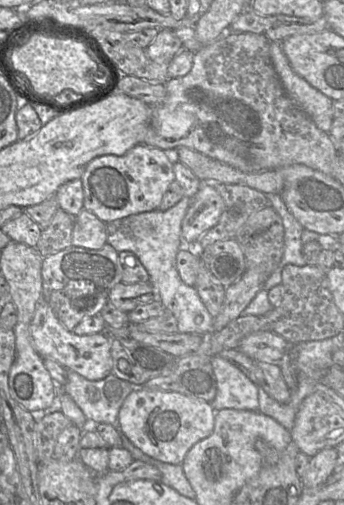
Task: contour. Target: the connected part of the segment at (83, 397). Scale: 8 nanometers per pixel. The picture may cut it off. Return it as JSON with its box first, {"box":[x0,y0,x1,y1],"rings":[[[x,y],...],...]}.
{"box":[30,371,142,430],"rings":[[[66,371],[67,380],[64,385],[58,387],[59,395],[54,403],[48,409],[30,412],[34,419],[39,420],[47,414],[61,412],[60,392],[63,391],[74,400],[90,423],[107,423],[113,425],[118,430],[118,414],[124,400],[129,394],[140,389],[142,386],[119,379],[112,373],[102,380],[91,381],[74,371]]]}

